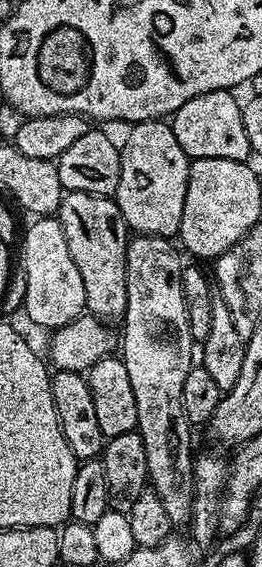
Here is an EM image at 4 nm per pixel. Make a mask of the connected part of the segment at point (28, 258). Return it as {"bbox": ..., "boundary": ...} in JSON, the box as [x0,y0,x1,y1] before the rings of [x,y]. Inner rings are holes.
{"bbox":[20,215,86,331],"boundary":[[[42,215],[31,221],[34,222],[27,229],[25,226],[20,237],[26,313],[32,324],[53,331],[83,316],[86,307],[84,279],[80,279],[80,271],[76,271],[76,263],[72,263],[72,251],[68,251],[68,239],[64,239],[57,216]]]}

